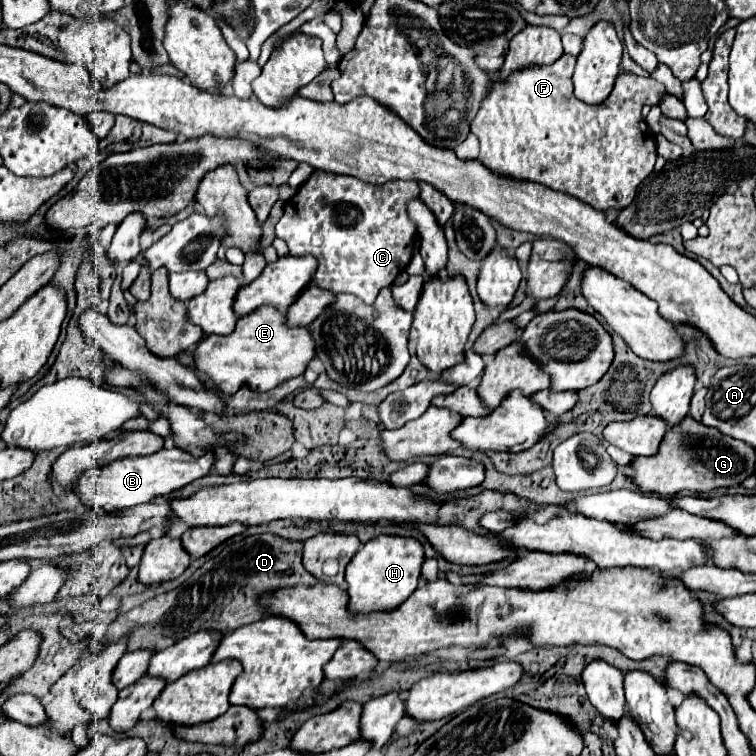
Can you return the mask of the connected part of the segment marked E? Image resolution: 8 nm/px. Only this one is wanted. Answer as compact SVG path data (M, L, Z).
M265 306L241 316L231 334L203 334L195 348L195 368L203 372L223 394L235 394L241 386L265 392L281 382L305 372L307 362L313 358L315 346L307 328L285 326L285 314Z

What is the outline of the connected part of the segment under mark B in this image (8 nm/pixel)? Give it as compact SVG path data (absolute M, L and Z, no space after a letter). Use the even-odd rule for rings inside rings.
M181 448L159 450L157 454L139 456L139 458L121 458L105 468L93 468L85 476L81 476L75 492L85 500L87 506L103 508L107 512L123 510L141 502L149 502L153 496L169 494L187 486L189 482L203 478L211 472L215 464L215 452L205 452L199 458L189 456L189 452L181 452Z

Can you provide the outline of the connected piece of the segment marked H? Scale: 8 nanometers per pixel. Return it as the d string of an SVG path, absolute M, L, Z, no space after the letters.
M379 534L365 542L361 550L347 564L345 580L349 582L349 608L351 612L375 612L397 608L405 598L413 594L419 584L421 564L425 560L423 544L413 536Z

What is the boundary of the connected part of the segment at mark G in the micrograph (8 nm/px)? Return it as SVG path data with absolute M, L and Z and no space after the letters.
M685 416L681 424L675 424L665 432L657 454L637 456L629 462L629 468L633 470L631 480L643 492L657 492L661 496L671 496L681 490L711 492L723 486L737 486L753 474L755 448Z

